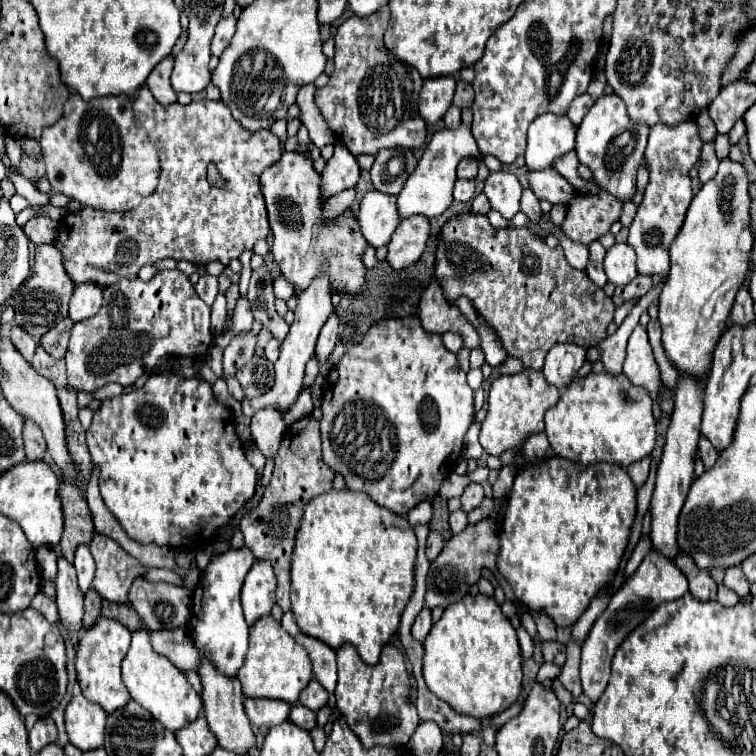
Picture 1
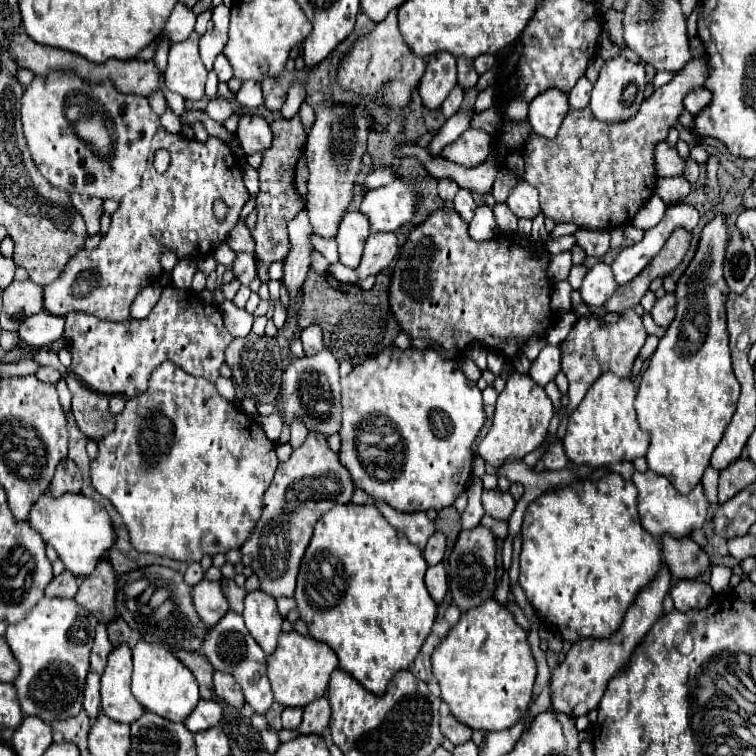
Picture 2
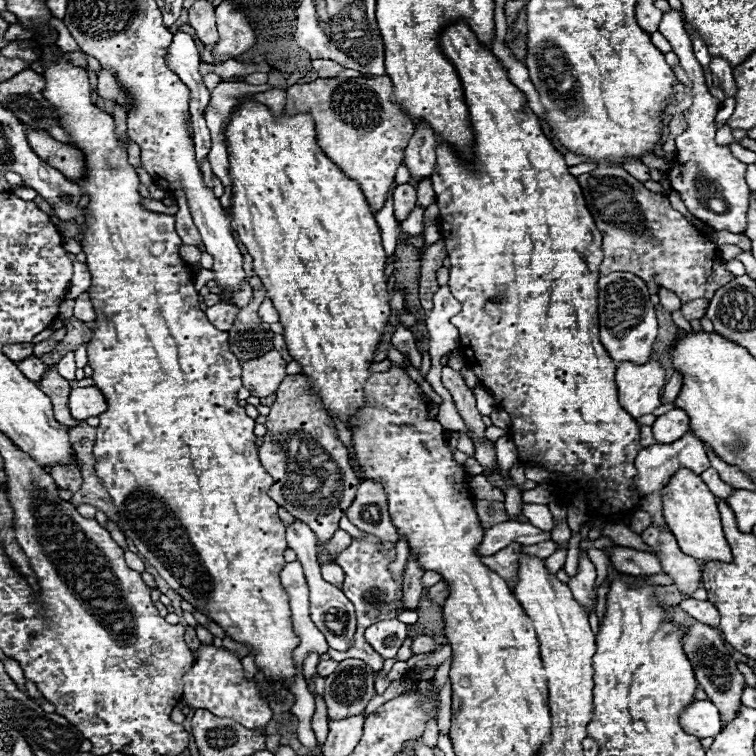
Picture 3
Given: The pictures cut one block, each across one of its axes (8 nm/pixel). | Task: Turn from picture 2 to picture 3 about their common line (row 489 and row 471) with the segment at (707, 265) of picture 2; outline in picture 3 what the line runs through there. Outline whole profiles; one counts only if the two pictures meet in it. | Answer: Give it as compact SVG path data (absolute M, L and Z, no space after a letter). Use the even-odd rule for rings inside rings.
M680 468L670 478L670 482L662 488L662 512L668 530L676 536L684 554L694 556L700 564L706 560L720 560L720 562L732 560L730 546L722 532L716 496L708 490L708 486L702 482L698 474L690 472L688 468Z

